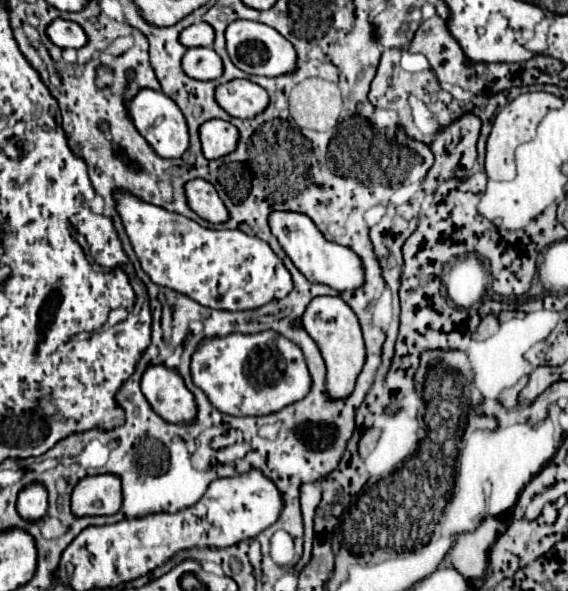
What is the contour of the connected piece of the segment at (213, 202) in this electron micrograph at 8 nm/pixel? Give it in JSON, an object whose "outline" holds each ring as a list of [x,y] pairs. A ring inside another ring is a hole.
{"outline":[[[193,179],[185,185],[189,207],[209,223],[225,223],[229,219],[229,211],[225,211],[223,199],[217,195],[215,187],[205,179]]]}

